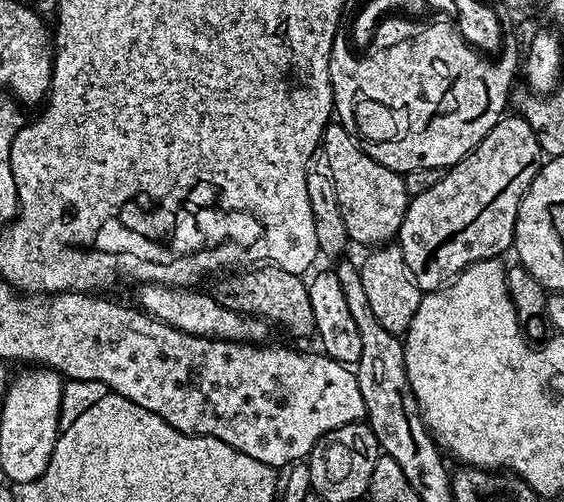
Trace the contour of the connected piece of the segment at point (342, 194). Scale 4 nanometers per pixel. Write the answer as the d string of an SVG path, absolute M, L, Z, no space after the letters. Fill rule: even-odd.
M330 121L321 137L320 149L327 152L331 163L331 176L335 179L335 196L339 200L339 212L347 227L350 243L376 248L392 243L401 231L403 216L409 207L410 195L405 187L405 179L396 170L379 164L367 152L363 152L360 141L353 131L341 125L340 121Z

